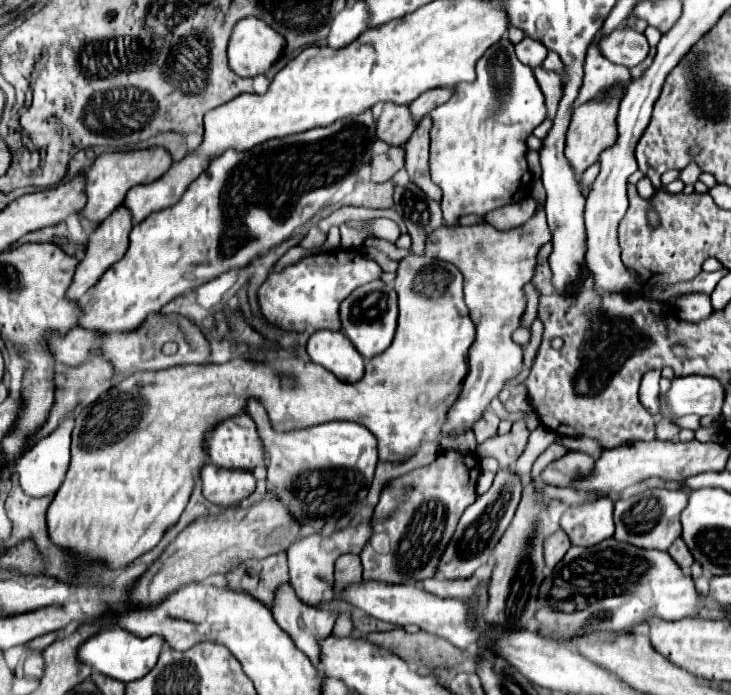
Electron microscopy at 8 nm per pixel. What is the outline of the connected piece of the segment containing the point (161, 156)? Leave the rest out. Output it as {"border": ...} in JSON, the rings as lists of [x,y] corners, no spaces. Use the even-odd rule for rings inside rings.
{"border":[[[150,147],[150,149],[136,149],[136,151],[118,151],[118,153],[102,153],[96,157],[92,167],[88,169],[88,185],[86,195],[88,203],[80,211],[80,217],[88,221],[102,223],[118,205],[122,205],[126,193],[140,183],[152,183],[160,175],[164,175],[172,165],[172,155],[164,147]]]}

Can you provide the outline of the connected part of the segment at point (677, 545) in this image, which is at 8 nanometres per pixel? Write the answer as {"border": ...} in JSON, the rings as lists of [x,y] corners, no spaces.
{"border":[[[678,537],[672,545],[670,545],[670,549],[668,549],[668,553],[672,555],[672,559],[686,571],[686,573],[690,573],[690,565],[694,563],[694,557],[692,557],[692,553],[688,551],[688,547],[684,545],[684,541],[682,541],[682,537]]]}

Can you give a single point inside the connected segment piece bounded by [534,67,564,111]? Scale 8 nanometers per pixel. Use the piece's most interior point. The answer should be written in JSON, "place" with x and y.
{"place":[549,82]}

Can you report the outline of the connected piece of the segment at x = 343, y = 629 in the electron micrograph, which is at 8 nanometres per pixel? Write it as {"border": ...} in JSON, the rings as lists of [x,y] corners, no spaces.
{"border":[[[342,613],[342,615],[340,615],[340,619],[336,621],[336,625],[334,625],[334,631],[332,631],[332,633],[336,633],[338,637],[346,637],[346,635],[350,635],[350,633],[352,633],[352,629],[354,629],[352,615],[350,615],[350,613]]]}

